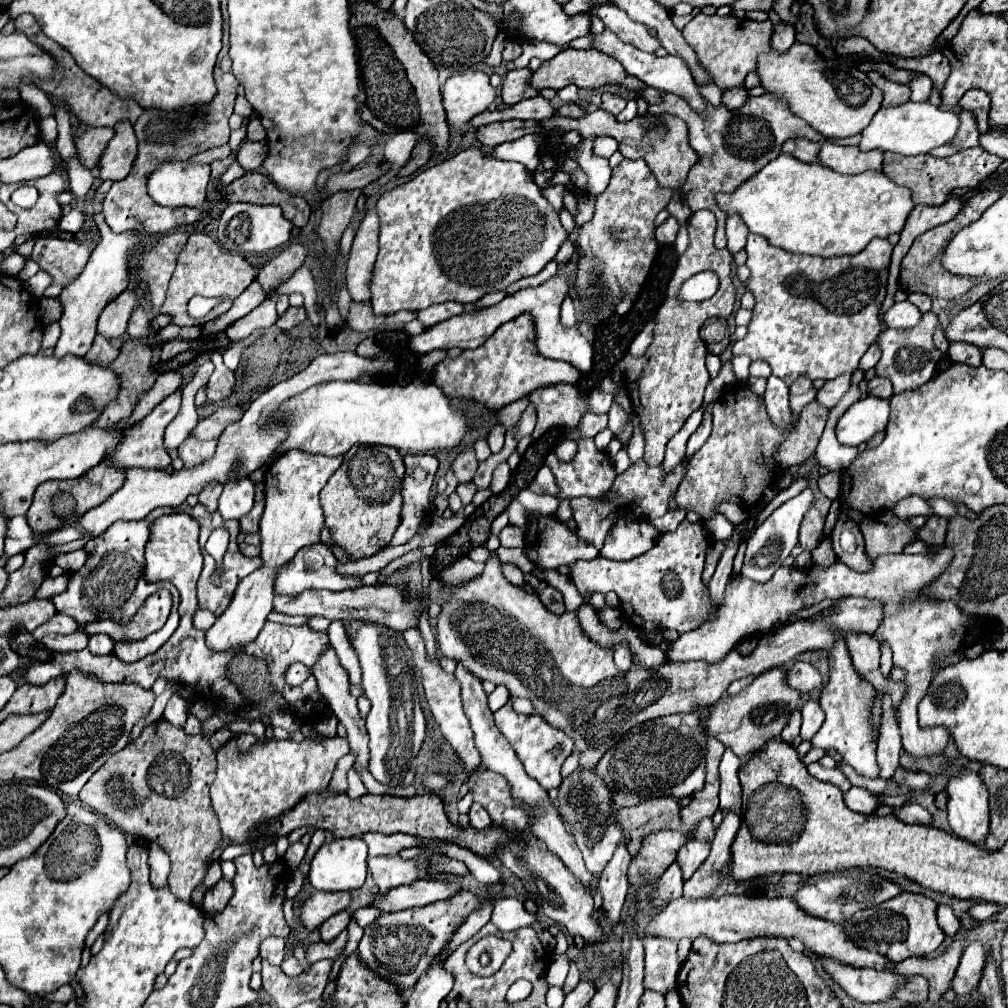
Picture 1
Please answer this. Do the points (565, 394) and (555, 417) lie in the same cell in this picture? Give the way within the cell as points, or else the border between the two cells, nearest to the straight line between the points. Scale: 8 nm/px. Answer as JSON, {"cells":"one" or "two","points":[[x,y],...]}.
{"cells":"one","points":[[563,406]]}

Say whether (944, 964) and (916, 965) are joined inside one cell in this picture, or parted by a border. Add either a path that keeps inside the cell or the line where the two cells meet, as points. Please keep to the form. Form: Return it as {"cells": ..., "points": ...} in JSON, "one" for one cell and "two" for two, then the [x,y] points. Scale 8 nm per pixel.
{"cells":"one","points":[[931,968]]}

